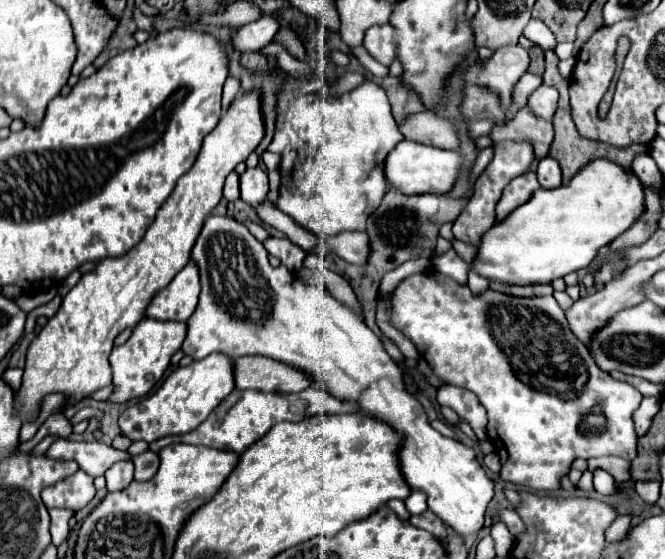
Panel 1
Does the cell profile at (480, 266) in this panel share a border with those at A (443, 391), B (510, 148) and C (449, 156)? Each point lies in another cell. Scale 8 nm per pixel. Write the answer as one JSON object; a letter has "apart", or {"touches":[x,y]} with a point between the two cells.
{"A":"apart","B":{"touches":[484,232]},"C":"apart"}

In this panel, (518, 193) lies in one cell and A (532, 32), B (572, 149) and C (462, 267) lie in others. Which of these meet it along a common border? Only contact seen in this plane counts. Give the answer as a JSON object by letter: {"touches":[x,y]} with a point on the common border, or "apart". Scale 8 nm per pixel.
{"A":"apart","B":"apart","C":"apart"}

